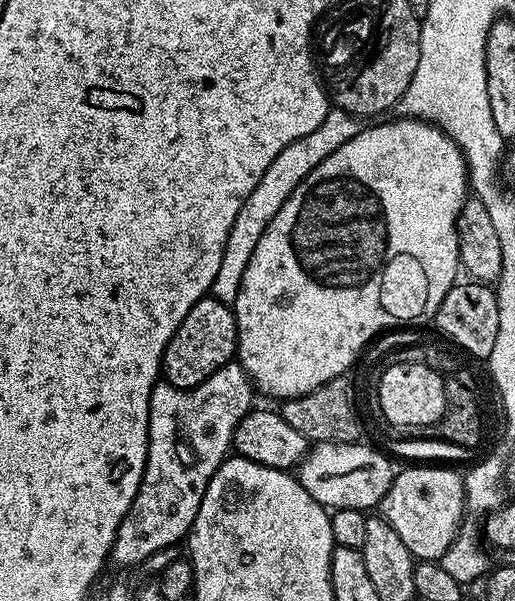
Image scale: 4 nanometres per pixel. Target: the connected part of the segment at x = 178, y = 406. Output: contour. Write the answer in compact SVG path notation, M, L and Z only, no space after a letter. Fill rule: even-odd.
M238 362L233 363L227 370L210 374L206 382L193 388L179 388L163 378L157 380L150 394L148 461L138 494L126 518L122 518L122 526L118 526L118 534L112 543L110 560L113 565L121 564L124 568L132 568L135 564L143 565L156 551L179 545L187 537L198 514L198 506L202 506L202 494L206 494L208 480L229 455L232 435L238 422L242 422L246 413L253 411L252 392L254 393L252 380Z

